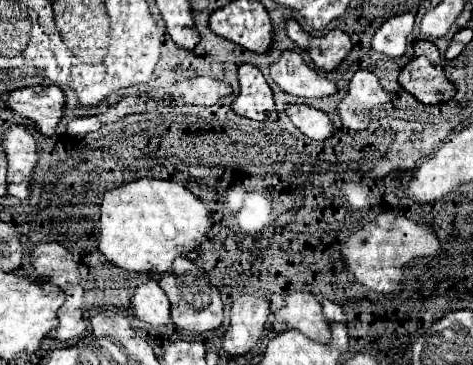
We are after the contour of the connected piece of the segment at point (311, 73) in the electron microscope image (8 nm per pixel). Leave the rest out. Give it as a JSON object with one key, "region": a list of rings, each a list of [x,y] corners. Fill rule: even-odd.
{"region":[[[285,51],[279,63],[271,65],[271,79],[291,95],[299,97],[329,97],[335,95],[339,89],[333,81],[323,77],[319,71],[309,67],[299,53]]]}

